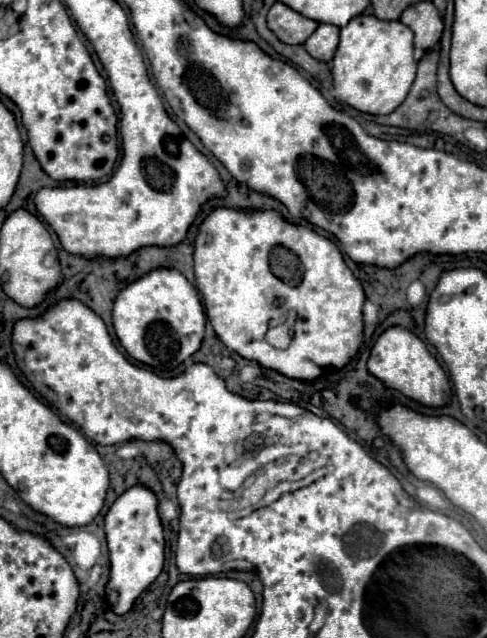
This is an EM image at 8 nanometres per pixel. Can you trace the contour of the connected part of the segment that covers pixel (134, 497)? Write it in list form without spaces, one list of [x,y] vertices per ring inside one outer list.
[[[147,486],[127,488],[105,514],[105,534],[111,562],[111,578],[107,582],[107,600],[117,614],[131,610],[137,596],[161,574],[163,570],[163,524],[157,512],[157,496]]]

